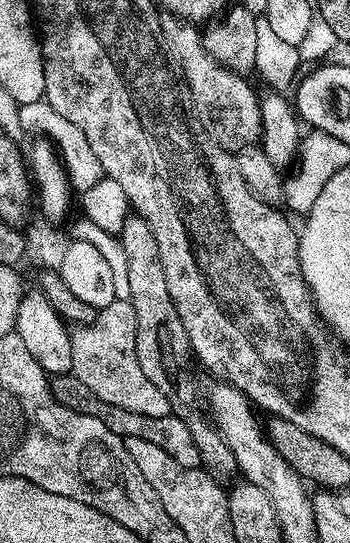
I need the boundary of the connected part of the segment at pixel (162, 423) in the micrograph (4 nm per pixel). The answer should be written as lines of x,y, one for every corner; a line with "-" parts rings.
73,372
60,373
49,378
50,390
60,403
60,407
68,407
68,411
76,411
80,415
92,415
92,419
100,419
112,435
120,435
123,439
131,437
132,439
145,439
146,442
152,443
155,447
160,447
180,463
180,467
196,469
200,466
200,450
196,448
196,442
192,440
192,435
188,427
178,417
173,415
152,419
152,415
136,415
136,411
124,411
124,407
115,407
113,403
104,403
91,389
84,387
80,379
76,379

